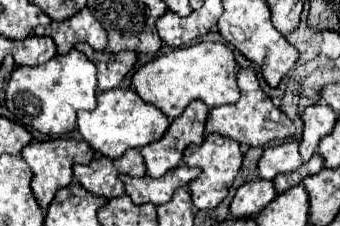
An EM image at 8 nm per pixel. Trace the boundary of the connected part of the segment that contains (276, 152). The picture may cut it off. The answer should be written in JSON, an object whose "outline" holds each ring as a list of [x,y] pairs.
{"outline":[[[294,142],[294,144],[280,144],[274,148],[266,148],[258,162],[258,176],[272,180],[276,174],[296,170],[302,164],[298,146],[300,144]]]}

